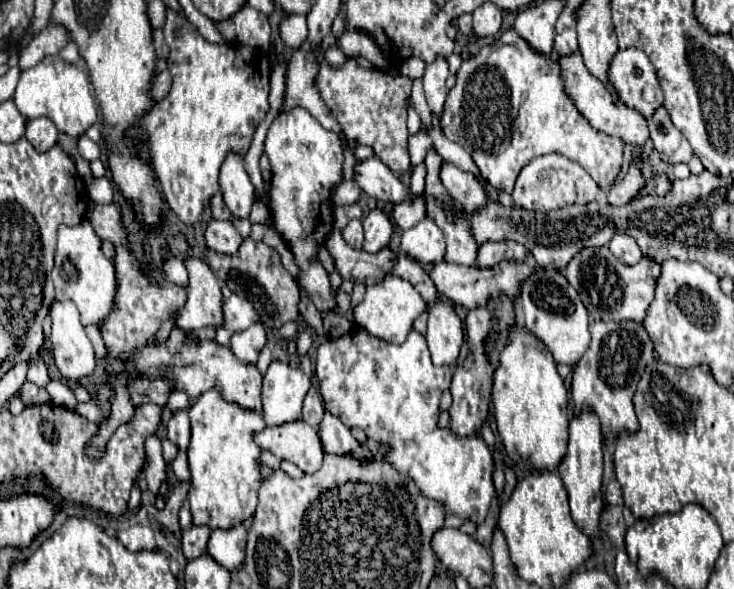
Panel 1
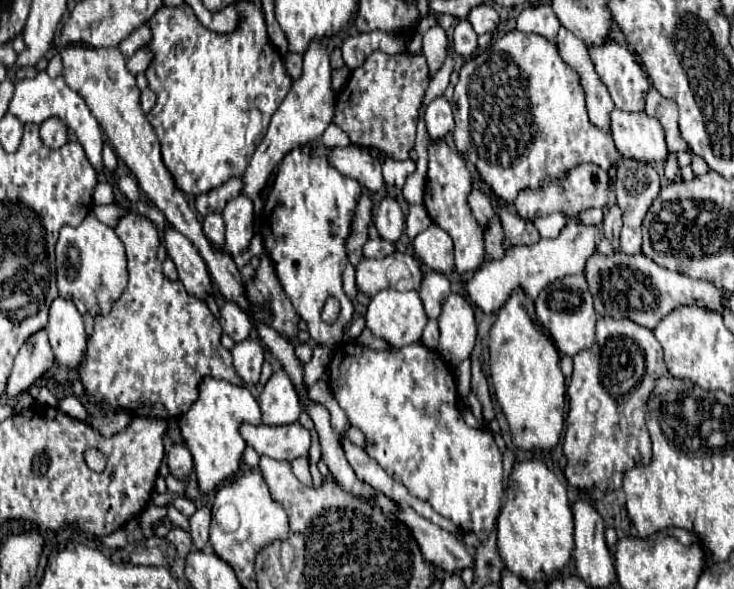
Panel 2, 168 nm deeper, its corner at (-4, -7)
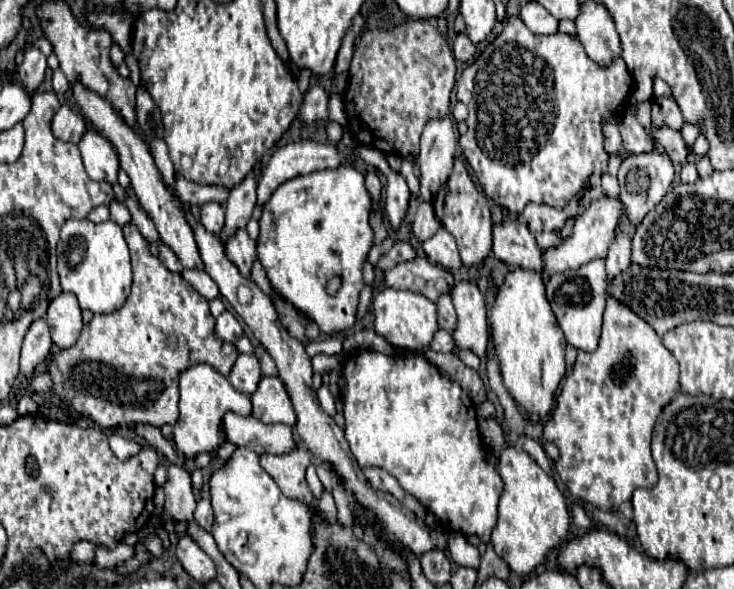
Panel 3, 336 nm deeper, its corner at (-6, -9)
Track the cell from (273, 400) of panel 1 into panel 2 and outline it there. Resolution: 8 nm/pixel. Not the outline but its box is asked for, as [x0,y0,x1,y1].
[259,368,301,426]

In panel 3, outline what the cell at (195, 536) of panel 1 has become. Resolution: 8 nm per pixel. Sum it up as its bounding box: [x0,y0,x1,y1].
[195,500,213,532]

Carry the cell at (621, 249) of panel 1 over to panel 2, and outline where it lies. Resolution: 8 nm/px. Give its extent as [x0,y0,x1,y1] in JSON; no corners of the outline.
[615,160,661,254]

